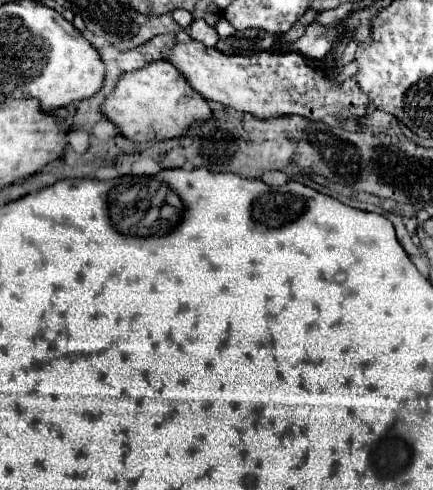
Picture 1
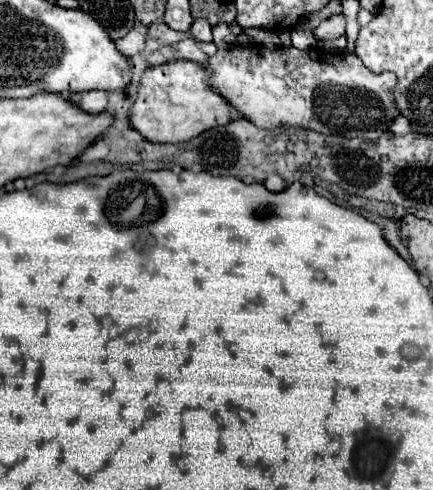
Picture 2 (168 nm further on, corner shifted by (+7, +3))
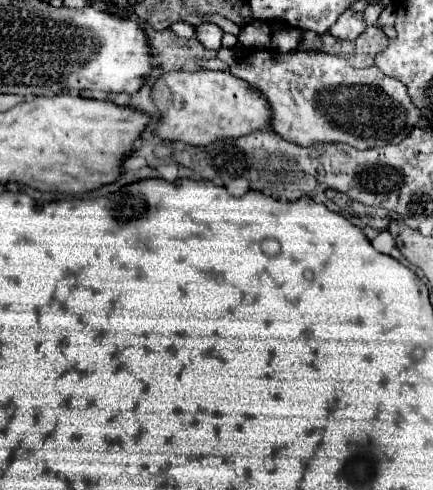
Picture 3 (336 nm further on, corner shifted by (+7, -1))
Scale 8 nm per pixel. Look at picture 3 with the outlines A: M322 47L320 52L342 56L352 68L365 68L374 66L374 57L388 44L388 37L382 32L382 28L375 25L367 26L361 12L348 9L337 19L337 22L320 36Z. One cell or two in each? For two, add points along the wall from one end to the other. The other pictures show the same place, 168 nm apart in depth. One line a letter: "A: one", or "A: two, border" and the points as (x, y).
A: two, border (368, 26), (353, 39), (335, 37), (328, 30)

